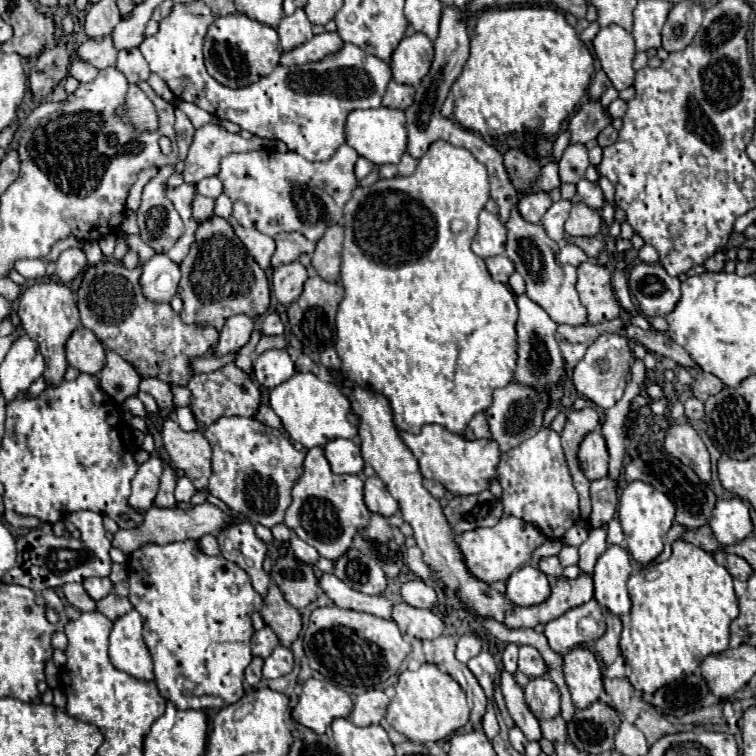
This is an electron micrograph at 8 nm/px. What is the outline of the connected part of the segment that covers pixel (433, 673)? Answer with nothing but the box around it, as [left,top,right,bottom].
[386,654,470,742]

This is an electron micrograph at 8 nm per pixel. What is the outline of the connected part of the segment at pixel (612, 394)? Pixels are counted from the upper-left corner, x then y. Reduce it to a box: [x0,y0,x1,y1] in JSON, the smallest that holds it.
[572,334,634,408]

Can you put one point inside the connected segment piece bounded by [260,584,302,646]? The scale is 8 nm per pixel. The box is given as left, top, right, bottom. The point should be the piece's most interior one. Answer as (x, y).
(285, 620)

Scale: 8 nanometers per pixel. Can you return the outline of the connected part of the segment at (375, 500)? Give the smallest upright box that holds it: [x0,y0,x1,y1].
[364,476,400,516]

